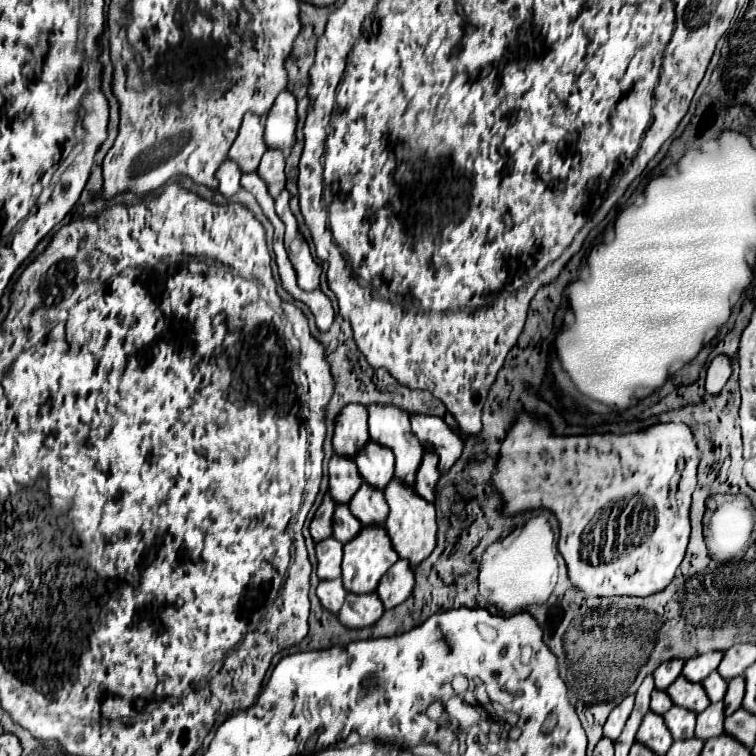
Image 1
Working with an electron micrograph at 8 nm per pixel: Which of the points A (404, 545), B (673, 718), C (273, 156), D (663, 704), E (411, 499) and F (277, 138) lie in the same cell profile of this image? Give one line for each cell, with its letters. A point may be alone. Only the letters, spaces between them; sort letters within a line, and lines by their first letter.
A E
B
C
D
F

